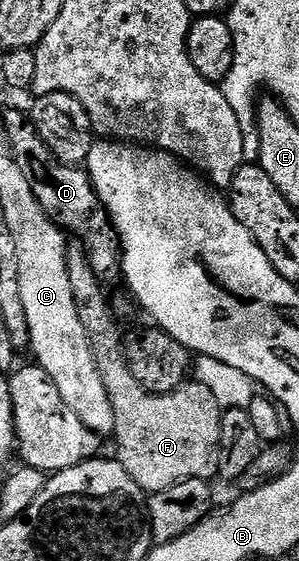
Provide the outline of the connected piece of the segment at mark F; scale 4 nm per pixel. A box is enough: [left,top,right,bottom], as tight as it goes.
[67,241,222,493]

